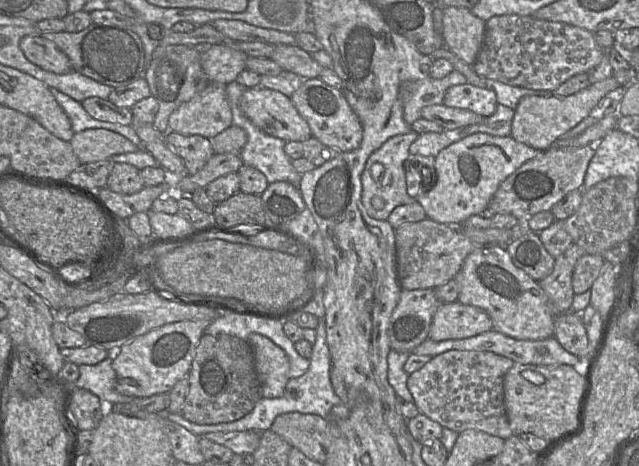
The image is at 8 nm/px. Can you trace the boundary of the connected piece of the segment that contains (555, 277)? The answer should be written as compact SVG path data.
M573 243L564 253L555 258L551 274L539 281L549 299L551 313L554 316L572 311L574 296L572 275L578 259L585 254L582 247Z

